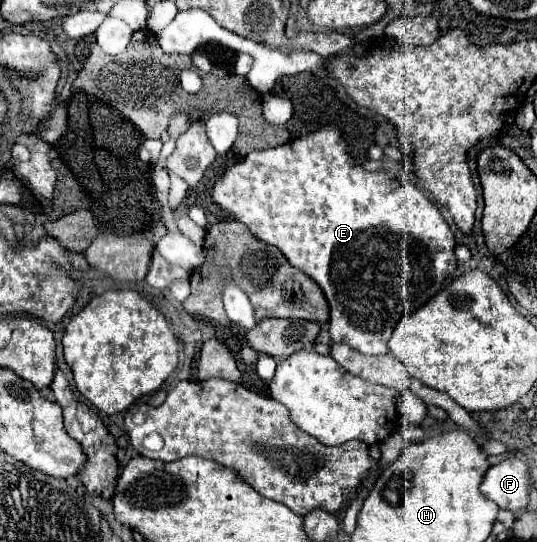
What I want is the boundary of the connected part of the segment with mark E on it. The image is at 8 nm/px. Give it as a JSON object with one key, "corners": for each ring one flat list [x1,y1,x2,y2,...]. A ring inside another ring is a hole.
{"corners":[[322,126,316,132,310,132,308,136,302,138,294,138,282,146,274,146,274,148,262,148,262,150,254,150,248,156,244,156,240,162,232,164,230,168,226,168,224,176,214,184,212,188,212,200,224,210,230,212,234,216,236,222,248,226,248,230,260,238,262,242,268,242,272,246,276,246,286,260,296,266,298,270,302,270,304,274,308,274,322,290,324,296,330,304,330,320,328,320,328,332,332,336,332,342,344,342,348,346,352,346,354,350,368,354,368,356,378,356,378,354,386,354,388,352,388,340,396,328,396,324,412,314,414,310,418,310,420,306,424,306,432,296,436,296,446,278,456,270,456,256,454,256,454,232,450,230,450,226,446,224,440,208,430,202,416,186,406,184,406,182,398,182,394,176,390,176,384,170,378,172,370,172,366,170,362,164,354,162,354,156,350,154,350,142,348,136,344,134,344,130,340,126]]}

